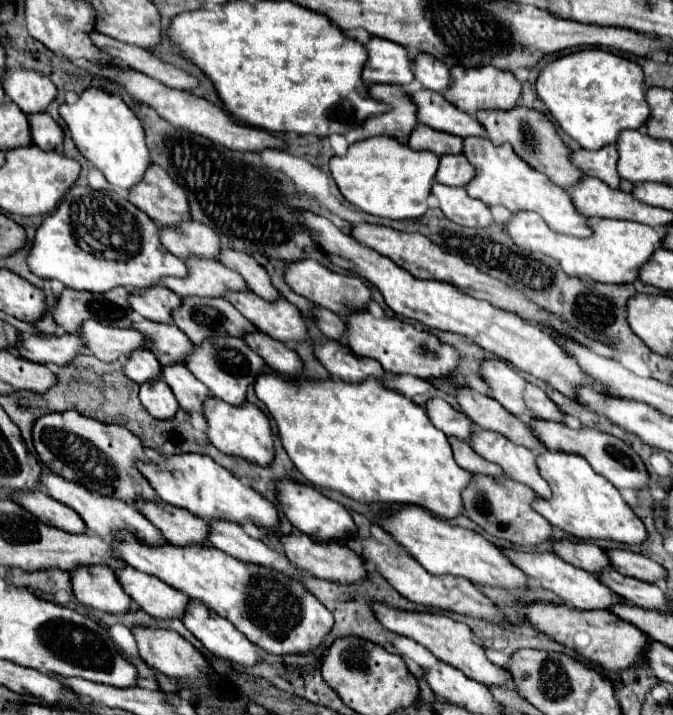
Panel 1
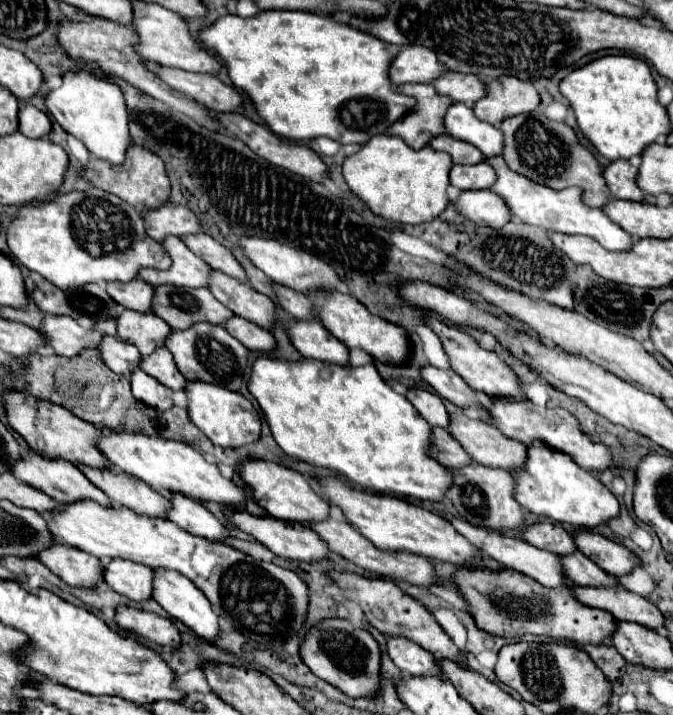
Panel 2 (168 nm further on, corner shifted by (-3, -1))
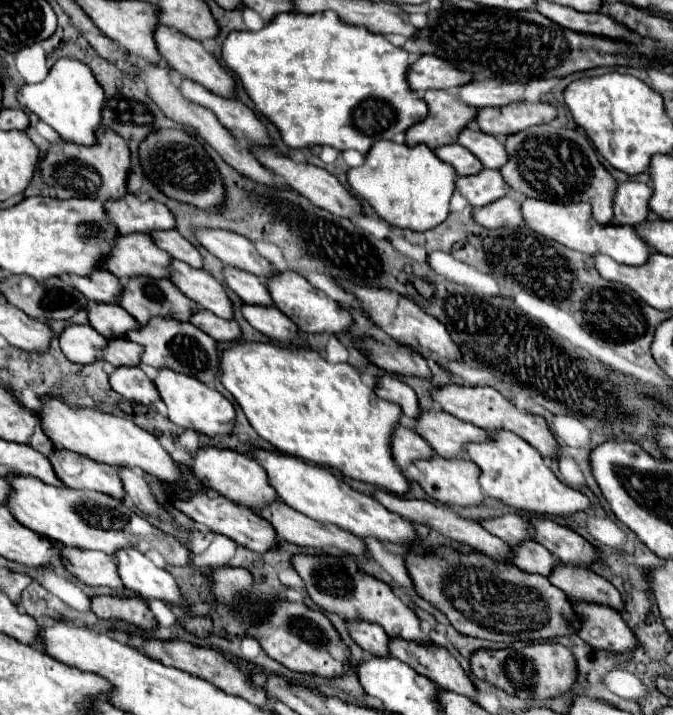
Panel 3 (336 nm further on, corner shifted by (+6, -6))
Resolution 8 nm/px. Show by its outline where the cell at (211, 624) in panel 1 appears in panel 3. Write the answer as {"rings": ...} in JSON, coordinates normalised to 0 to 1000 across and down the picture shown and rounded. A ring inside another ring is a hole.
{"rings":[[[184,766],[181,772],[169,772],[169,783],[181,817],[214,839],[232,836],[253,848],[276,845],[262,811],[247,797],[229,792],[211,772],[199,766]]]}

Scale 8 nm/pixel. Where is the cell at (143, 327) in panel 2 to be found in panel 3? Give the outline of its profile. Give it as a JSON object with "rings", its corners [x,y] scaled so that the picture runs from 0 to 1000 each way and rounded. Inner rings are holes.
{"rings":[[[128,425],[134,456],[155,473],[184,470],[190,462],[205,459],[205,450],[175,425]]]}

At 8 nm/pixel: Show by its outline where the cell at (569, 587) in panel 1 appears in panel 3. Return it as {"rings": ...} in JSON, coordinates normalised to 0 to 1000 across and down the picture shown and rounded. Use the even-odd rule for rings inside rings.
{"rings":[[[559,685],[556,688],[556,697],[565,699],[571,705],[571,710],[577,710],[579,716],[591,719],[591,722],[600,722],[603,727],[609,730],[621,730],[621,733],[630,733],[642,741],[651,741],[654,747],[672,752],[672,755],[681,755],[686,761],[695,761],[701,769],[710,769],[710,772],[719,772],[725,775],[728,780],[737,780],[737,783],[749,783],[755,775],[758,775],[758,764],[749,761],[746,755],[740,755],[737,750],[731,750],[728,744],[722,744],[710,730],[704,727],[695,727],[695,724],[686,724],[684,719],[678,719],[672,710],[663,710],[657,705],[645,705],[645,702],[636,702],[636,699],[621,699],[621,697],[600,697],[600,694],[579,694],[579,688],[568,688],[568,685]]]}

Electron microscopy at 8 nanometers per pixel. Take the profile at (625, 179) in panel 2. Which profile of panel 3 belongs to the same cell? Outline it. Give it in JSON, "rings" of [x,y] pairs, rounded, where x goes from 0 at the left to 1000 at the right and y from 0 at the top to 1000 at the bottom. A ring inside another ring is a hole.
{"rings":[[[927,255],[918,257],[912,274],[912,302],[918,313],[948,316],[963,305],[963,280],[969,274],[969,263],[954,255]]]}

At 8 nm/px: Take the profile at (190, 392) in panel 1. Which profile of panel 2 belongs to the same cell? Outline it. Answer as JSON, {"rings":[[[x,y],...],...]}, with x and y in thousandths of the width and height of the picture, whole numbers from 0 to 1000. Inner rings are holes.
{"rings":[[[248,485],[227,491],[221,499],[212,499],[207,513],[221,524],[227,524],[245,541],[257,547],[275,547],[275,530],[272,524],[266,524],[266,516],[260,513],[260,505],[254,502],[254,494],[248,491]]]}

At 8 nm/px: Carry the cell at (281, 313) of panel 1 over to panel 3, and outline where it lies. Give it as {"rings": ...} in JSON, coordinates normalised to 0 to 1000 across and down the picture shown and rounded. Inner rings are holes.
{"rings":[[[267,364],[253,366],[253,392],[273,408],[282,420],[288,420],[297,431],[318,436],[327,445],[348,445],[348,431],[342,417],[336,414],[330,397],[303,378],[291,378]]]}

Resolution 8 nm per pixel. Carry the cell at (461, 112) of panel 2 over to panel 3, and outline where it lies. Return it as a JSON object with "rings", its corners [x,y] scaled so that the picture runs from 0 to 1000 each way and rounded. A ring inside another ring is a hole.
{"rings":[[[701,179],[686,182],[681,201],[695,207],[719,229],[719,235],[728,235],[728,238],[743,238],[755,224],[749,199],[713,182],[701,182]]]}

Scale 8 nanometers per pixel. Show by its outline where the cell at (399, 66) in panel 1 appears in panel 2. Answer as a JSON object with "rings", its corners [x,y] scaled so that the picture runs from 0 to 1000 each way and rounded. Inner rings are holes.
{"rings":[[[596,66],[578,91],[584,119],[640,116],[658,102],[658,91],[634,66]]]}

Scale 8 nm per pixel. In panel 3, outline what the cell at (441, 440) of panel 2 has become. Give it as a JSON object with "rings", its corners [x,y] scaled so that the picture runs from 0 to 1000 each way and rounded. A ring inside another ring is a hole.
{"rings":[[[591,593],[591,599],[585,599],[579,624],[585,632],[585,643],[597,657],[606,655],[621,641],[645,638],[645,629],[633,621],[633,615],[627,615],[612,599],[597,596],[597,593]]]}

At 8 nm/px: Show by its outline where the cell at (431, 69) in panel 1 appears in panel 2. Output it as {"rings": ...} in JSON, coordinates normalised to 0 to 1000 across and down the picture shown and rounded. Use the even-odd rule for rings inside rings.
{"rings":[[[661,99],[652,105],[652,110],[643,113],[643,122],[652,127],[652,133],[661,133],[673,141],[688,141],[697,151],[721,133],[721,119],[709,105],[688,105],[676,99]]]}

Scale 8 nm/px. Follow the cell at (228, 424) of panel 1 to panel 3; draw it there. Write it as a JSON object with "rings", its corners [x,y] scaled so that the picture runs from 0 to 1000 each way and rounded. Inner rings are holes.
{"rings":[[[238,515],[229,529],[229,537],[238,548],[238,557],[244,559],[250,571],[250,585],[259,593],[270,599],[282,599],[282,601],[297,601],[312,610],[330,610],[345,604],[351,576],[345,562],[336,559],[324,545],[306,540],[297,531],[288,531],[285,526],[270,526],[267,520],[259,520],[253,515]]]}

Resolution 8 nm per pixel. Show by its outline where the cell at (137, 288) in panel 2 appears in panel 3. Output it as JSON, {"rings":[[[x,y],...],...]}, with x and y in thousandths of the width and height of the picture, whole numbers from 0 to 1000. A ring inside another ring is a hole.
{"rings":[[[140,375],[134,386],[101,386],[101,392],[137,422],[166,425],[175,422],[175,414],[181,408],[178,392],[155,375]]]}

